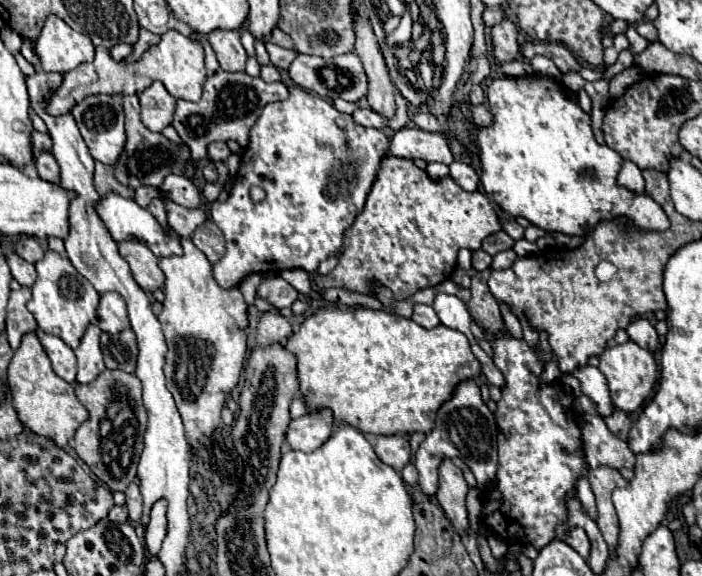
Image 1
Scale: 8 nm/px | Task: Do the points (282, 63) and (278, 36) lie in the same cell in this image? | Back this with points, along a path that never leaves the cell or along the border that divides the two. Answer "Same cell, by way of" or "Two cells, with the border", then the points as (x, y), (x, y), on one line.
Two cells, with the border (266, 41), (273, 43), (274, 45), (279, 45), (280, 47), (285, 47), (286, 49), (295, 49)

